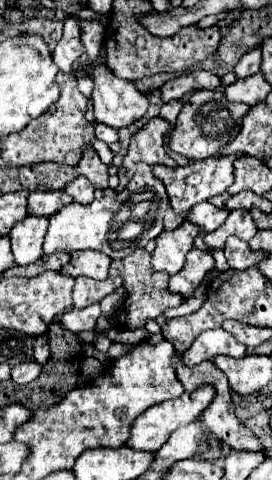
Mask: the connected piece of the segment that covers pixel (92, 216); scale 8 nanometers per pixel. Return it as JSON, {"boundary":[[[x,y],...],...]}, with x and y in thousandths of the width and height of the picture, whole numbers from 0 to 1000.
{"boundary":[[[346,417],[324,429],[301,425],[257,425],[243,433],[228,433],[213,446],[199,446],[184,454],[184,471],[176,471],[176,488],[162,496],[162,529],[191,529],[191,525],[294,525],[294,521],[368,521],[382,529],[397,529],[404,538],[426,542],[426,446],[441,438],[434,417]]]}

